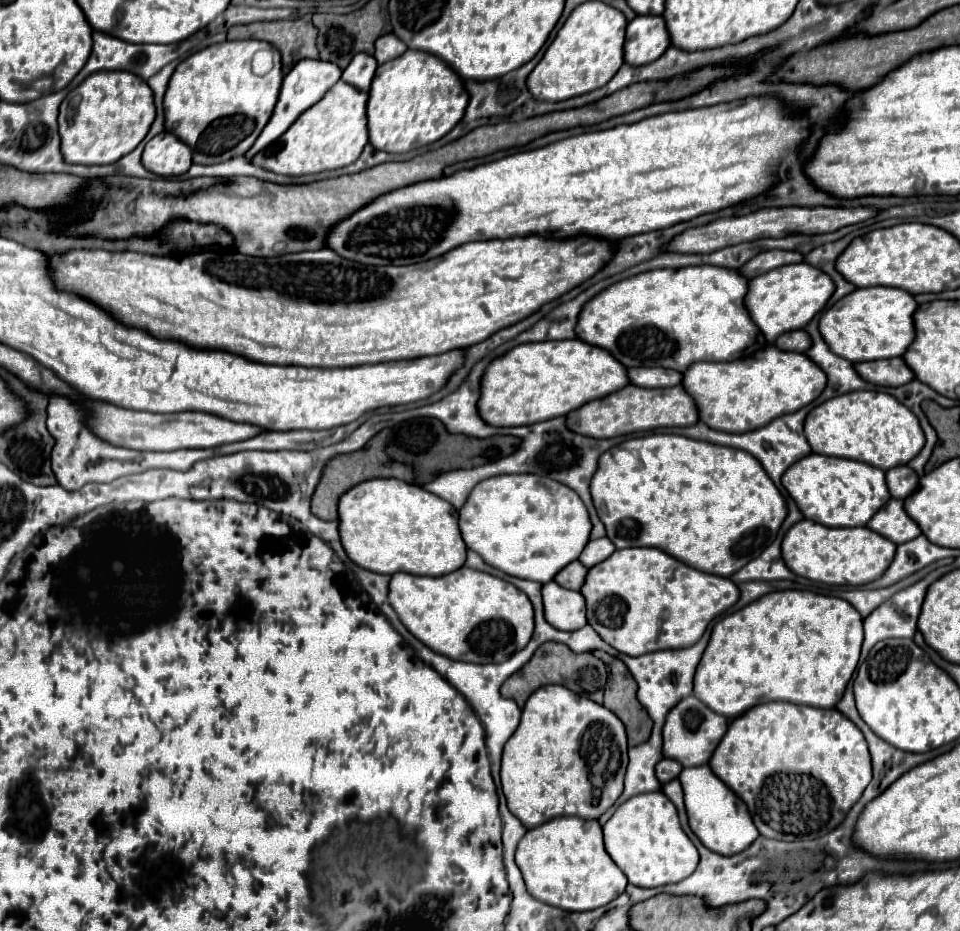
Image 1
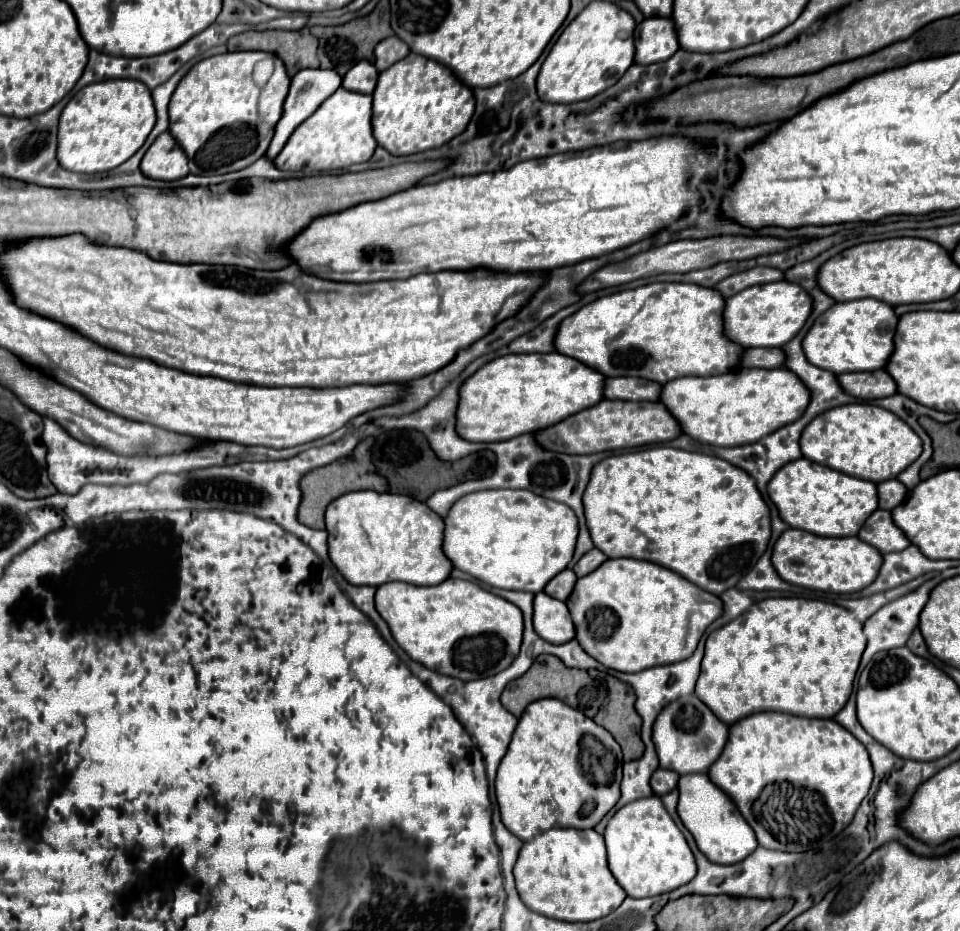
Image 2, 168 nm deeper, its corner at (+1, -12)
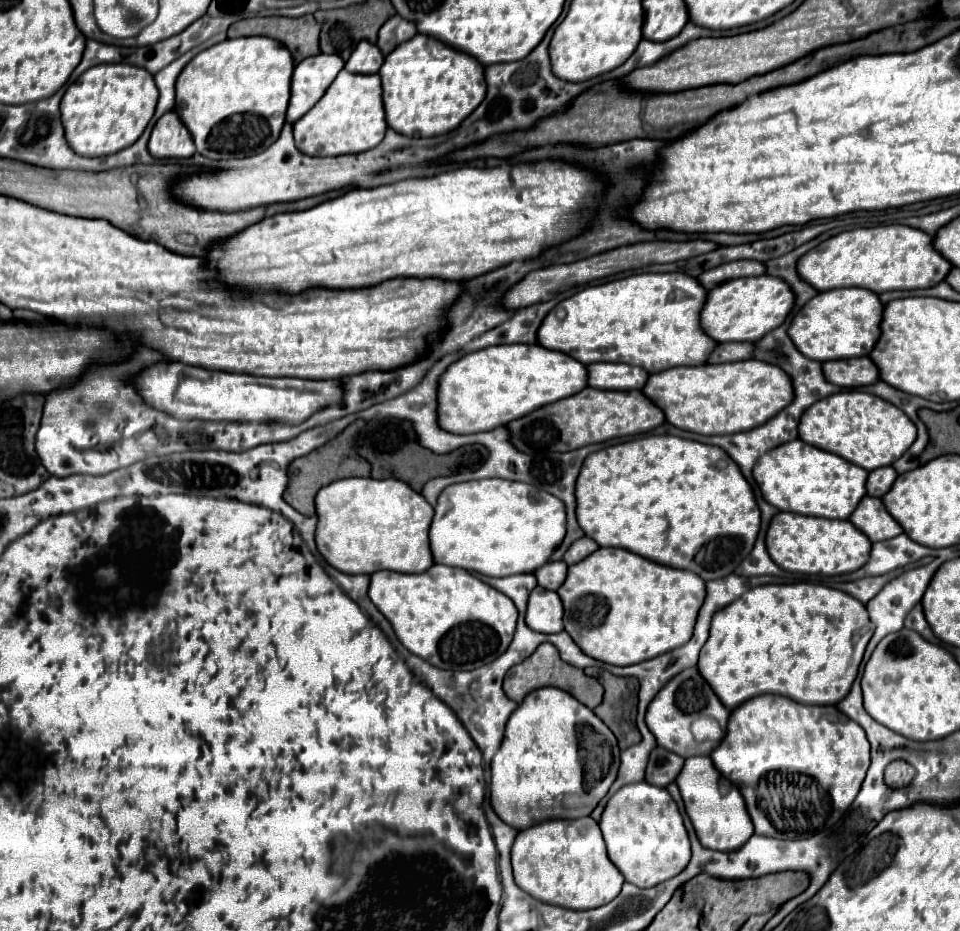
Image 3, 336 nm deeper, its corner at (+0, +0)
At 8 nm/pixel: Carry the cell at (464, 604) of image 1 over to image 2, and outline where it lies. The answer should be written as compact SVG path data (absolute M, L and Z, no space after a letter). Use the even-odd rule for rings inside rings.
M446 579L434 587L416 587L410 583L384 583L376 591L376 609L388 623L396 643L418 663L424 663L432 671L452 675L462 681L492 677L512 665L522 645L522 611L506 599L482 589L480 585L464 579Z

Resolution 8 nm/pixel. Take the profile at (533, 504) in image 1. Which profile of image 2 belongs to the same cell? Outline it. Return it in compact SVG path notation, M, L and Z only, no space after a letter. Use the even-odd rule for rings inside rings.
M494 489L464 495L452 505L444 523L444 553L456 569L492 587L530 593L540 593L552 577L568 567L578 539L578 519L568 505L522 489Z

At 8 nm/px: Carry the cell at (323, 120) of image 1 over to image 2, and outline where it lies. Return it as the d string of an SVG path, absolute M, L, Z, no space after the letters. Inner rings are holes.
M340 87L290 135L288 143L274 159L274 165L280 171L338 171L368 161L378 147L372 135L370 117L372 95L362 95Z

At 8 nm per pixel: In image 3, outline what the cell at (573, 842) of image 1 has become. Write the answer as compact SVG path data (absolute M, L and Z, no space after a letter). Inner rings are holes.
M591 817L547 819L517 833L511 849L513 877L527 895L567 909L595 909L619 895L625 879L605 851L603 835Z

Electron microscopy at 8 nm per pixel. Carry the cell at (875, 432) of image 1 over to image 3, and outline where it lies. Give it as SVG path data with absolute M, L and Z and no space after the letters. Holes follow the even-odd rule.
M841 391L813 403L799 421L799 439L873 471L897 461L915 441L917 429L911 419L875 395L863 391Z

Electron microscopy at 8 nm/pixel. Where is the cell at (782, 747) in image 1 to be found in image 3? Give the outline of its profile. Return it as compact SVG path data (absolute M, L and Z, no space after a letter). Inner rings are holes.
M759 695L731 711L727 735L713 749L711 759L715 767L739 787L755 833L795 839L833 827L843 817L869 769L869 741L865 731L833 705L801 705L781 695Z

